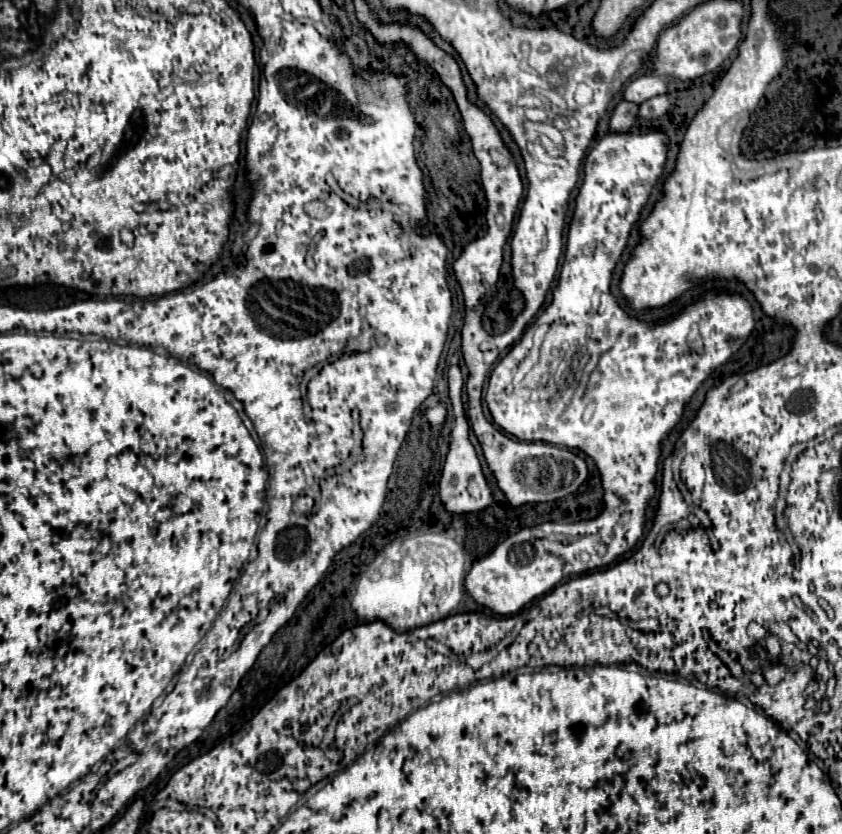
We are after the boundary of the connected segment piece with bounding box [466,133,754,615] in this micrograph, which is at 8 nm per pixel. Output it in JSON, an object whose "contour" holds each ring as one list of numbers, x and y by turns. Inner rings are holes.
{"contour":[[618,133,602,137,586,155,584,179,568,225,568,245,558,285,552,291,552,301,488,378,486,403,496,426,520,441,546,441,564,447,578,447,582,453,592,457,604,489,604,509,598,517,576,523,548,521,536,527,522,528,502,541,488,557,472,565,466,575,466,591,476,603,498,615,518,613,532,599,556,587,556,583,590,569,604,567,638,543,644,529,648,501,654,497,652,481,658,471,662,441,680,421,684,403,694,395,698,385,716,367,724,365,754,329,752,307,740,295,708,293,694,305,686,307,678,317,658,325,648,325,626,315,610,295,612,269,626,247,632,225,640,217,638,213,650,197,652,185,662,173,666,151,664,135],[690,333,692,339,698,341,698,349,694,351,690,351,688,345],[556,367,560,367,560,373,554,373]]}

